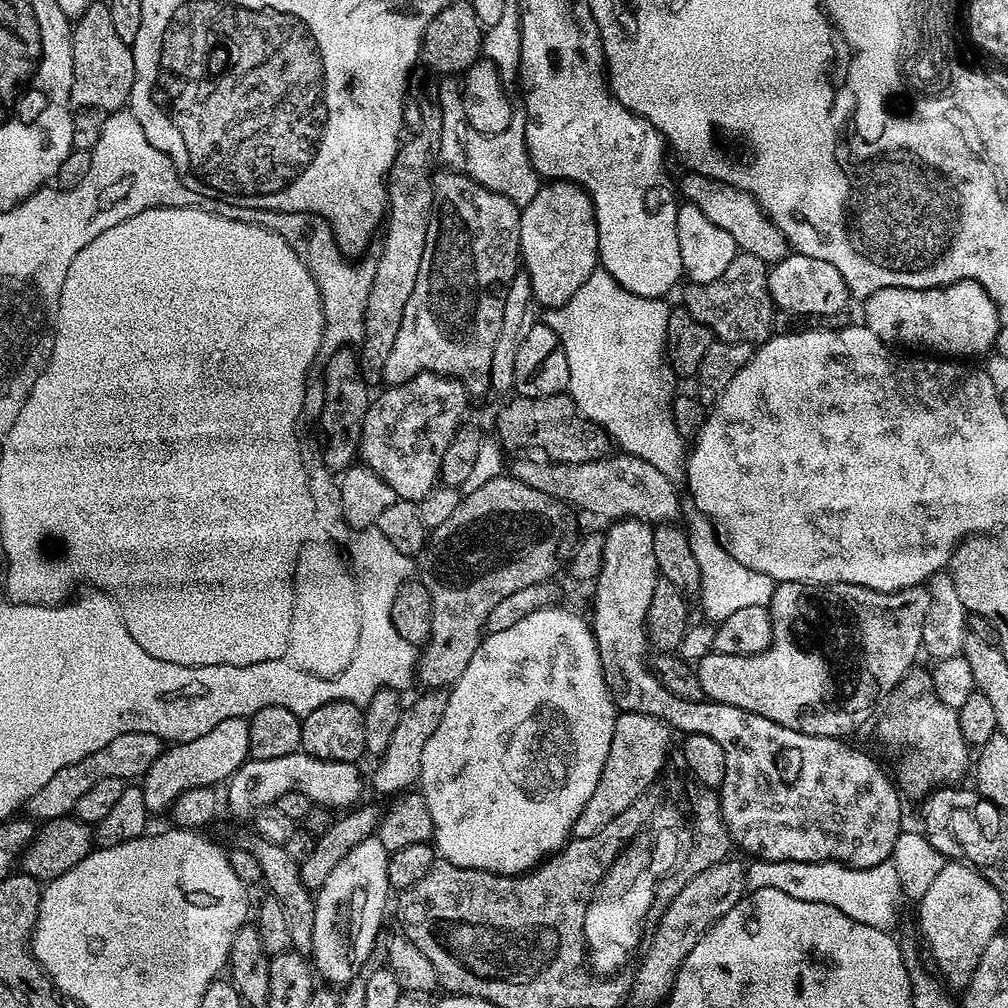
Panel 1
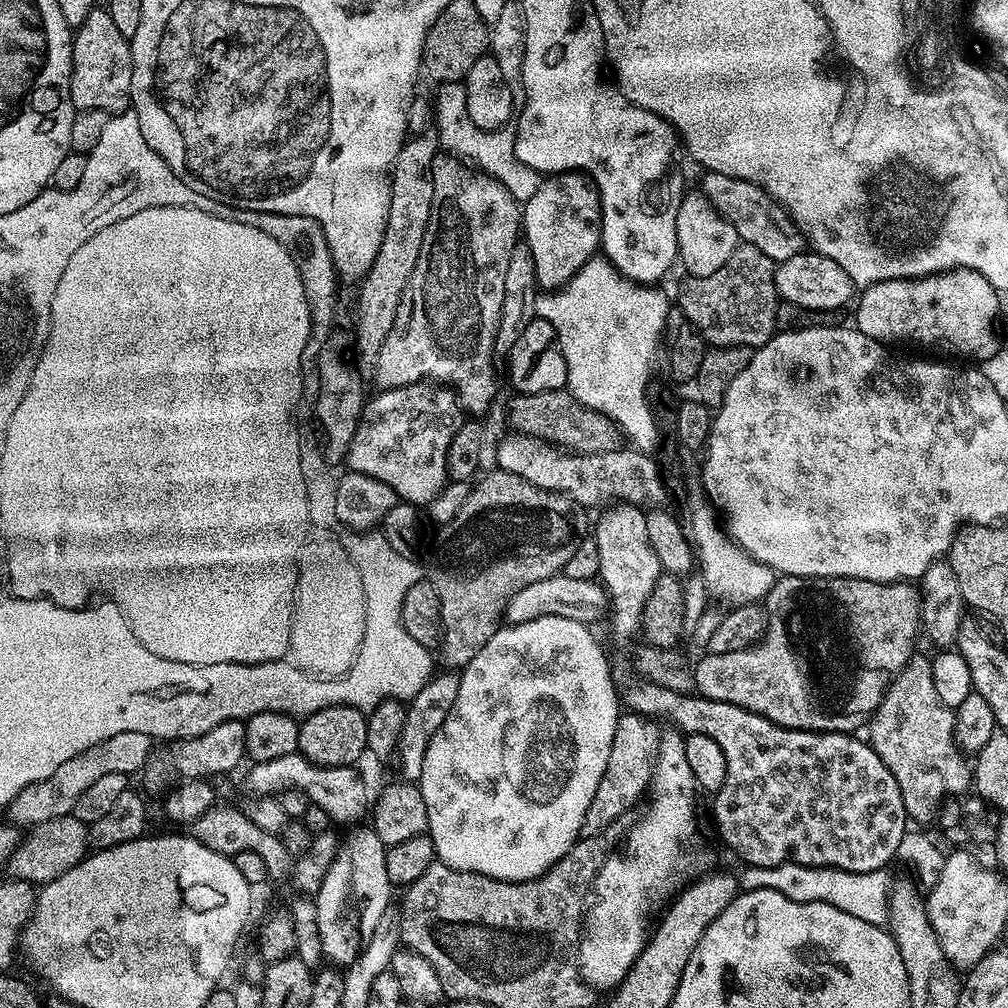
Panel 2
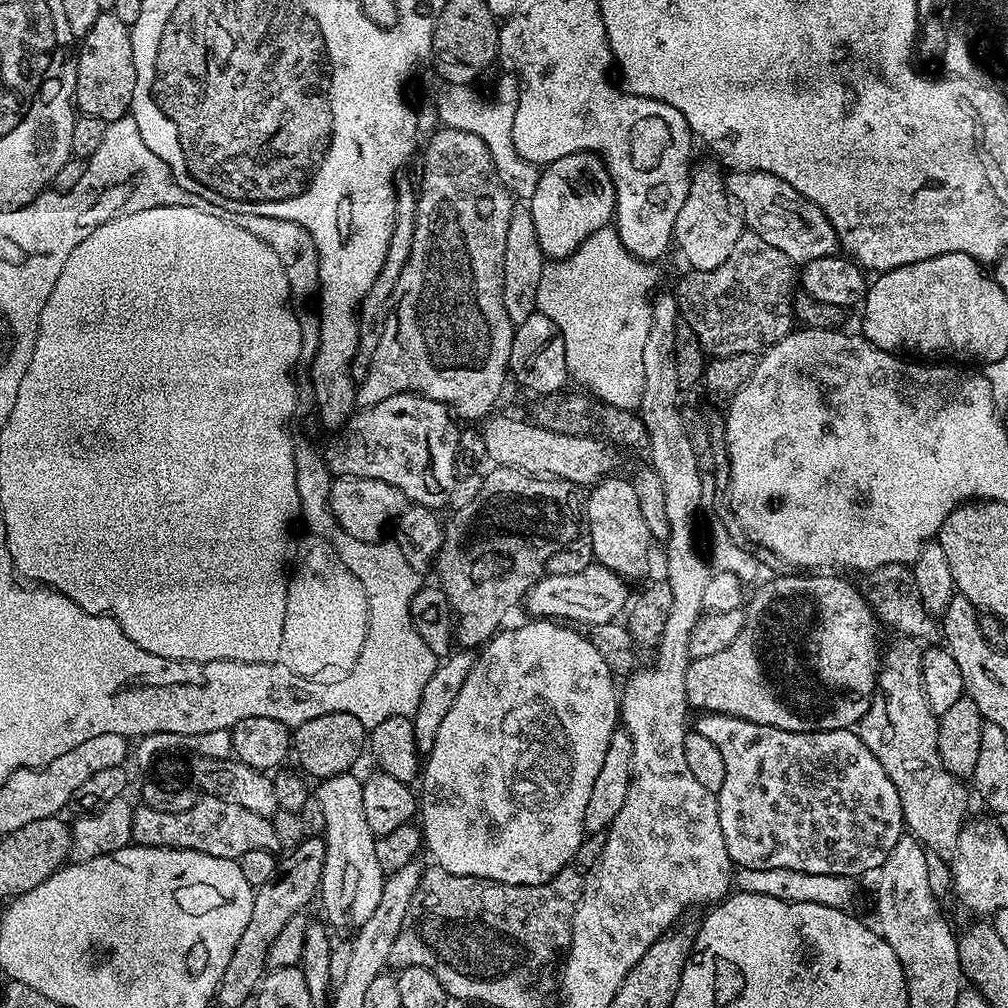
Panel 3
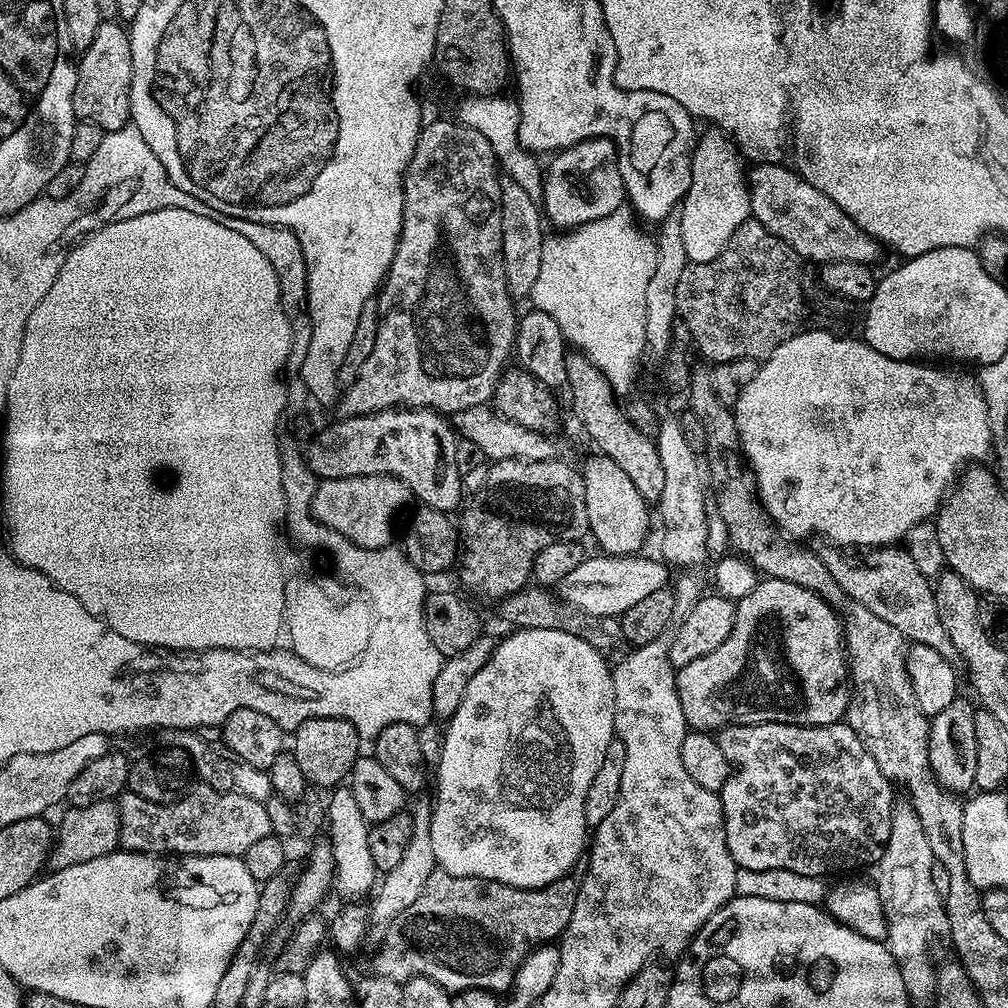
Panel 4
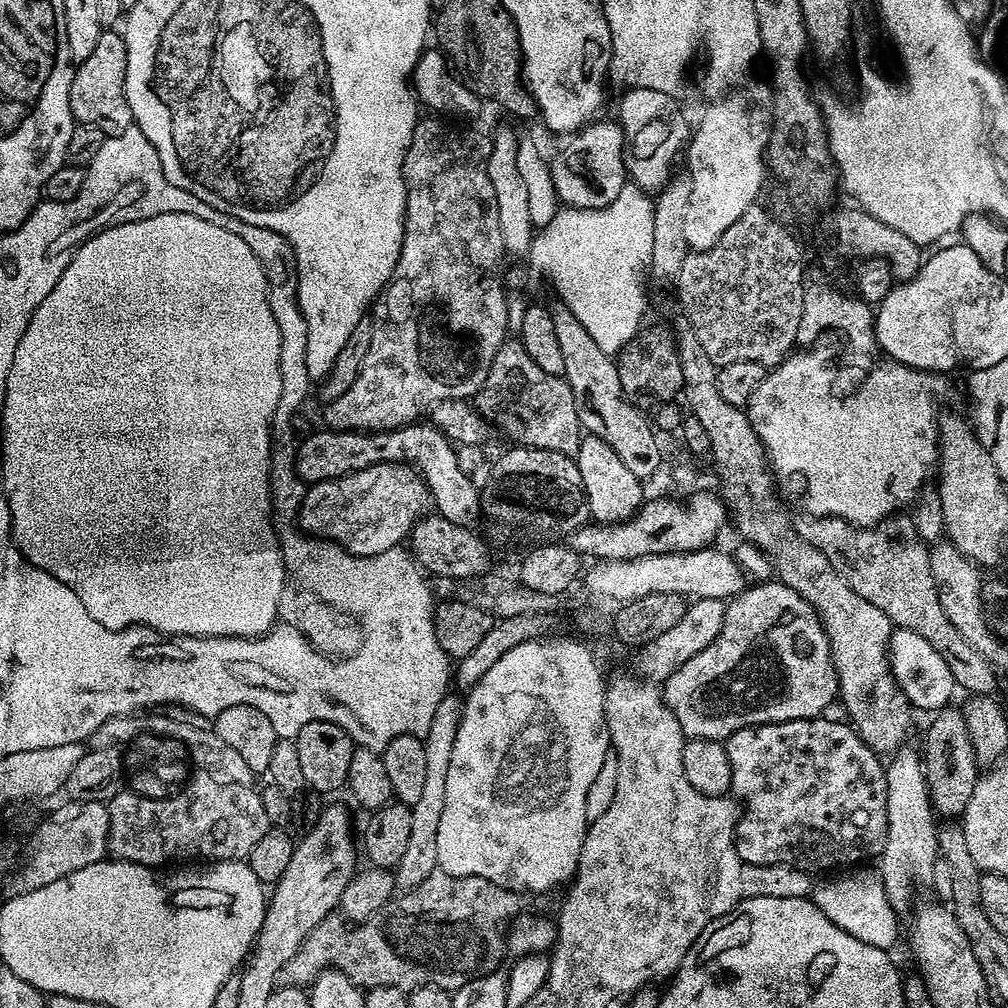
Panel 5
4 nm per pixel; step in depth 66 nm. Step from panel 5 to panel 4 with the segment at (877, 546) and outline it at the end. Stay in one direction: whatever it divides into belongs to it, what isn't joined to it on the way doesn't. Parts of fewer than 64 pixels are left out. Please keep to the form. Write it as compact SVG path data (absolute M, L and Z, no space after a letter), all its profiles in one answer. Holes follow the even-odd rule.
M828 546L825 549L822 555L826 566L851 603L866 606L866 610L890 622L890 626L894 626L894 630L901 632L905 640L912 644L928 646L948 661L957 659L954 642L950 642L950 634L946 634L938 618L933 583L919 572L908 551L900 546L873 548L863 554L840 546Z

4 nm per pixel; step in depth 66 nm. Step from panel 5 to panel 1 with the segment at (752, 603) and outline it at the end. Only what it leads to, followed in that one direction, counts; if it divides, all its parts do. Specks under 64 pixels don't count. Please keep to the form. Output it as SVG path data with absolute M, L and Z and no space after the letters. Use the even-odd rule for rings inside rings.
M782 580L775 585L770 603L772 645L753 656L703 656L695 665L696 677L709 701L738 706L802 734L844 738L847 732L867 722L880 695L883 697L886 690L895 688L912 671L916 655L922 652L923 619L929 605L930 594L924 584L897 592L879 592L857 584L821 587Z

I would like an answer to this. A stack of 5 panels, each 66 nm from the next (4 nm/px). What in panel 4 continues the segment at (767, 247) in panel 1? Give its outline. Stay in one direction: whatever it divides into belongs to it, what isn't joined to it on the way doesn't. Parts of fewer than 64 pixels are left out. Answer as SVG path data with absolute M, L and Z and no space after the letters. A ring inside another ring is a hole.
M772 162L753 165L746 176L753 219L760 221L770 233L790 245L805 261L817 264L848 261L875 265L874 262L882 253L882 246L872 236L862 231L837 203L806 182L797 171L768 163Z

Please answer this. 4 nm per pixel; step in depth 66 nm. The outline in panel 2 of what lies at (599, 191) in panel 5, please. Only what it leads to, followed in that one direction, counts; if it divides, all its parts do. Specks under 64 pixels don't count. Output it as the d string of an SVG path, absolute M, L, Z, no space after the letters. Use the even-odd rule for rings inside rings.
M557 172L541 179L534 198L522 204L522 240L527 244L536 267L536 283L541 289L554 290L567 282L601 247L600 192L584 172Z

